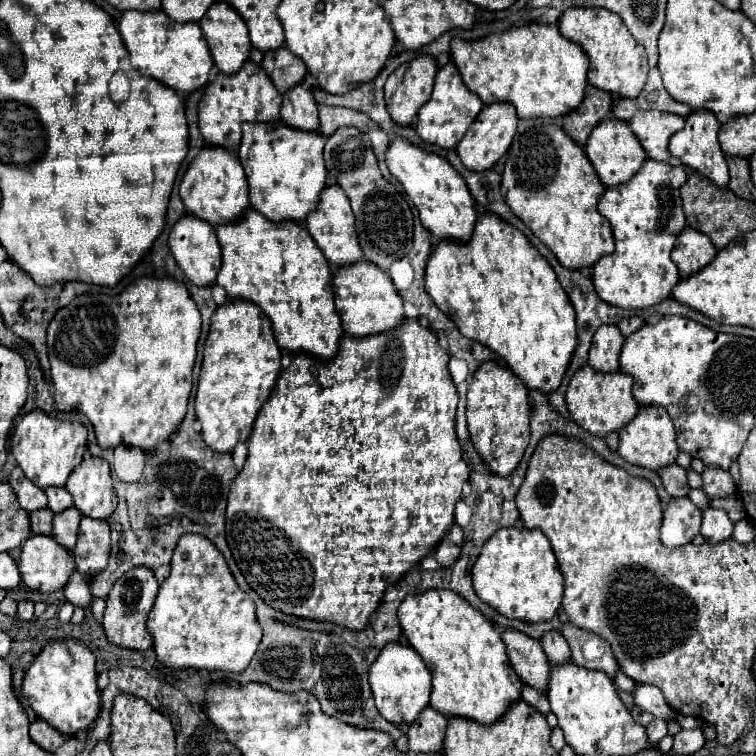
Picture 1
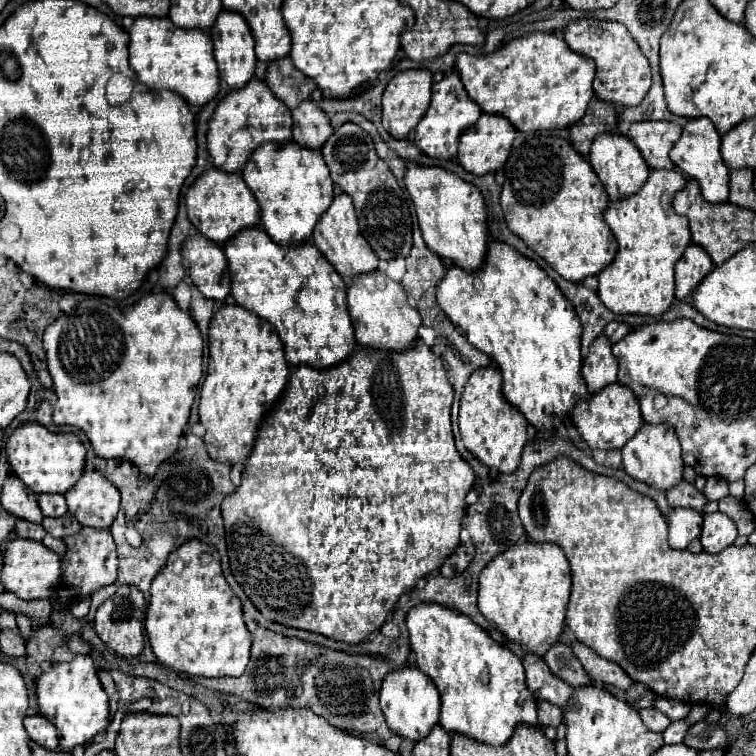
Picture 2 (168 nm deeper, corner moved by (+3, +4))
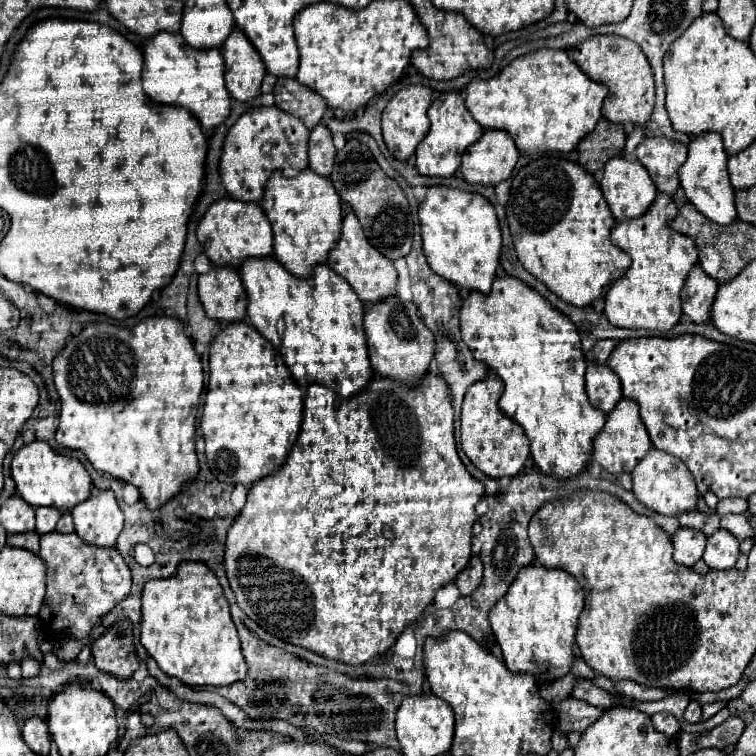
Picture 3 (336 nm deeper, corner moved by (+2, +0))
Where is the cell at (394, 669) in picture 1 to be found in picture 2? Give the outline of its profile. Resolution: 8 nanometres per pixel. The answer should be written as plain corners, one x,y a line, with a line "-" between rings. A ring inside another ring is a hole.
404,666
400,670
390,672
386,680
382,682
382,692
380,692
380,706
386,716
386,722
390,730
394,730
398,736
408,738
412,742
424,740
434,726
440,722
440,694
434,682
420,672
414,666

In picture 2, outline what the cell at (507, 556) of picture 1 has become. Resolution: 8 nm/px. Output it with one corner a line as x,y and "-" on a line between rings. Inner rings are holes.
522,542
494,558
482,570
478,608
510,642
518,644
524,654
544,656
564,630
566,608
572,592
570,564
556,544

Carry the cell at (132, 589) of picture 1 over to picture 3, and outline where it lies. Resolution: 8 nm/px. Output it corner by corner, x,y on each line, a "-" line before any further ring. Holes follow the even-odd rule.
129,618
115,620
93,642
91,654
99,670
117,678
129,678
139,668
139,658
133,646
133,622

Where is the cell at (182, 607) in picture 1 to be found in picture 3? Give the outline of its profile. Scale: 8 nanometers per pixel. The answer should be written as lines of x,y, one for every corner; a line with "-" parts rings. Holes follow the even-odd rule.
181,562
175,576
149,580
143,586
143,620
141,620
141,644
159,664
167,676
179,678
187,686
227,686
243,680
247,664
243,650
239,648
239,634
231,620
229,602
217,576
203,562

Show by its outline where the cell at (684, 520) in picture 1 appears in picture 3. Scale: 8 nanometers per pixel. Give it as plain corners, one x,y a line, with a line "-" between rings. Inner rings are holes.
679,528
673,536
673,560
683,564
683,566
693,566
705,550
705,540
707,536
703,536
703,532
693,530
693,528

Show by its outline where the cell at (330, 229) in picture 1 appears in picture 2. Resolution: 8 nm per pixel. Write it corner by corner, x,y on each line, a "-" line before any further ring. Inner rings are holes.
340,194
340,196
334,198
334,202
326,210
326,214
316,224
312,240
314,240
314,246
326,256
326,260
344,278
356,278
356,276
374,272
378,268
378,256
374,254
370,244
360,234
356,212
354,212
354,204
352,204
350,196
346,196
346,194

